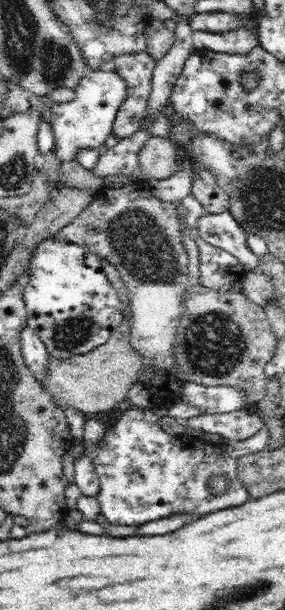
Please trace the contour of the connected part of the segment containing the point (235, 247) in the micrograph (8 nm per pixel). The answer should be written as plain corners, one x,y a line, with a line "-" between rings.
230,212
204,214
198,218
198,232
206,243
232,253
242,263
244,272
257,267
259,259
246,244
247,234
240,229

